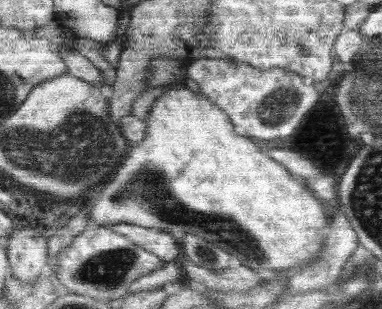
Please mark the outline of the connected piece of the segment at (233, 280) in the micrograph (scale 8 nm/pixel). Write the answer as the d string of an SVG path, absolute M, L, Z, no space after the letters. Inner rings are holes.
M182 254L177 261L187 281L210 289L210 291L246 292L266 280L244 265L237 268L210 269L199 266Z

